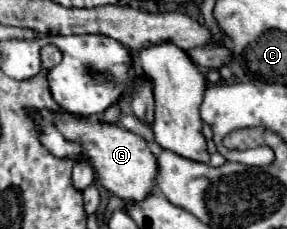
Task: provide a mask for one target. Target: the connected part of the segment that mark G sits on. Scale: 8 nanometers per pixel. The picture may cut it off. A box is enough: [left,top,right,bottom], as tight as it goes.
[30,110,156,200]

